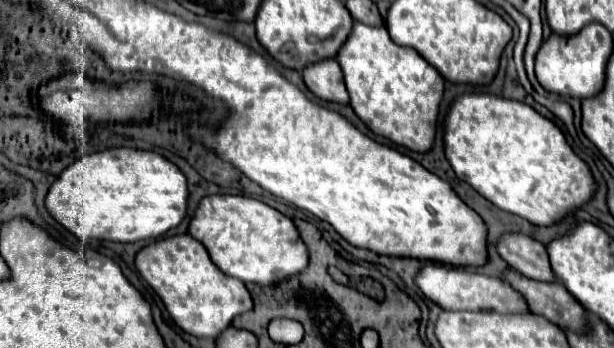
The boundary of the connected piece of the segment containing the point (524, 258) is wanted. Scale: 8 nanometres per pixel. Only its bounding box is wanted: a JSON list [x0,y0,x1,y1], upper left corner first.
[498,233,556,281]

